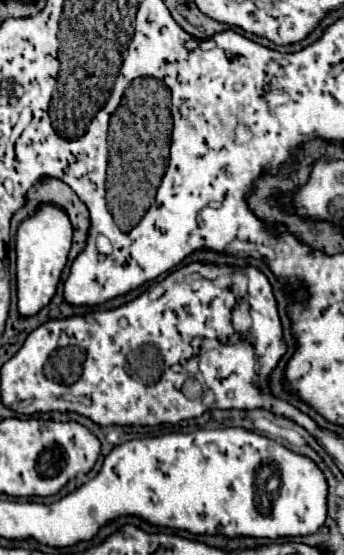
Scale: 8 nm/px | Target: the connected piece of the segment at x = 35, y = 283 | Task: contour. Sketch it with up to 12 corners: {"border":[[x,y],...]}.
{"border":[[45,205],[17,229],[17,305],[57,293],[73,227]]}

